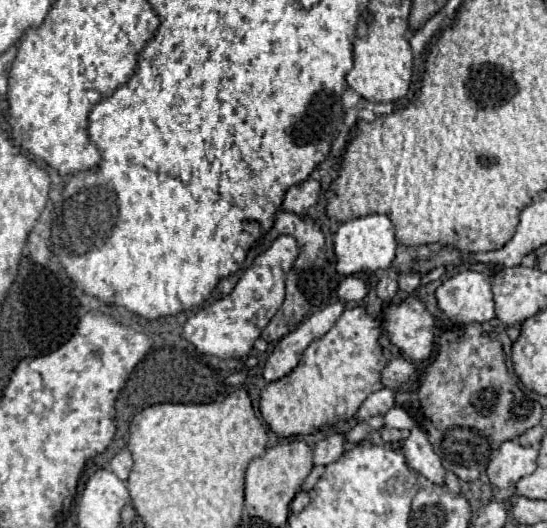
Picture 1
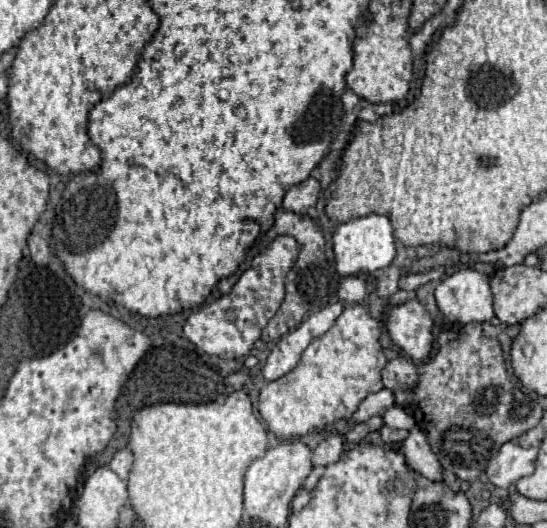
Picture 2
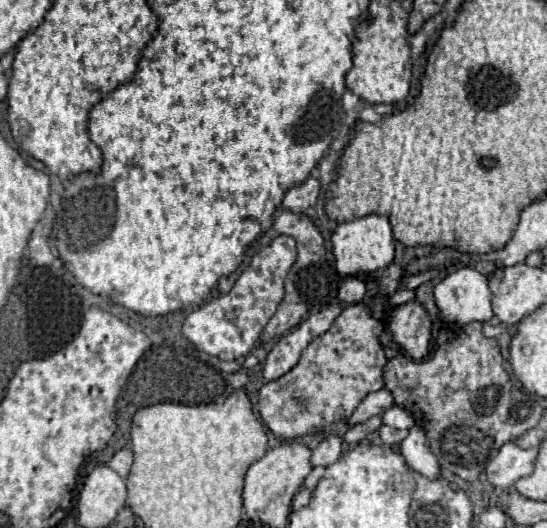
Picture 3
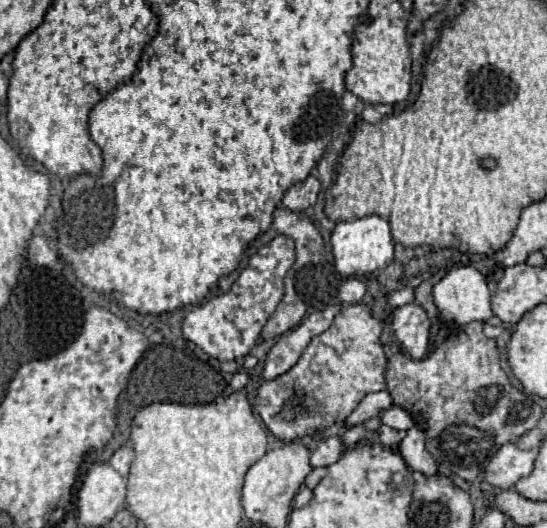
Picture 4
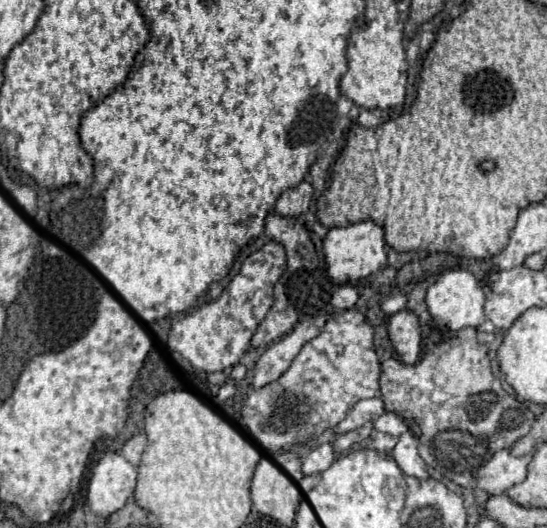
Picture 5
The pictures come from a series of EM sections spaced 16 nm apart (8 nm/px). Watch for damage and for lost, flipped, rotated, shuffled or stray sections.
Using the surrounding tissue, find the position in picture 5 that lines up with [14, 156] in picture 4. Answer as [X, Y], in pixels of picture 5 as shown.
[1, 167]

